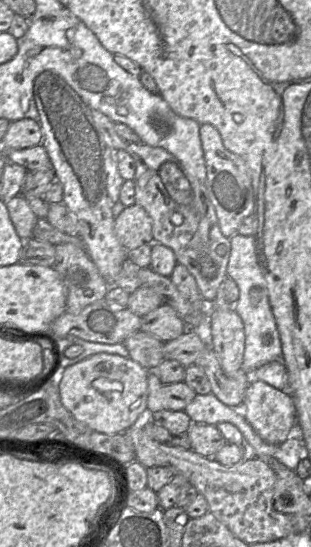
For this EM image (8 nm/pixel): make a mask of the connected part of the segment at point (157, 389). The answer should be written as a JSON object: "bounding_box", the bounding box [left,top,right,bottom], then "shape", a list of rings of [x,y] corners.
{"bounding_box":[147,370,196,413],"shape":[[[149,370],[147,413],[161,410],[181,411],[194,399],[196,392],[184,381],[164,383],[155,370]]]}

